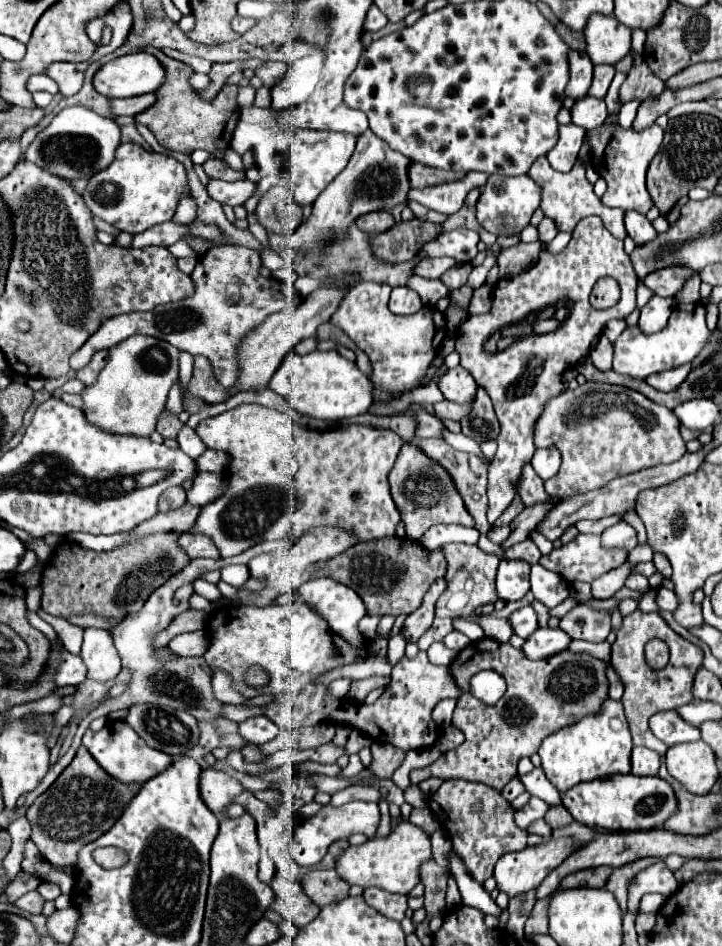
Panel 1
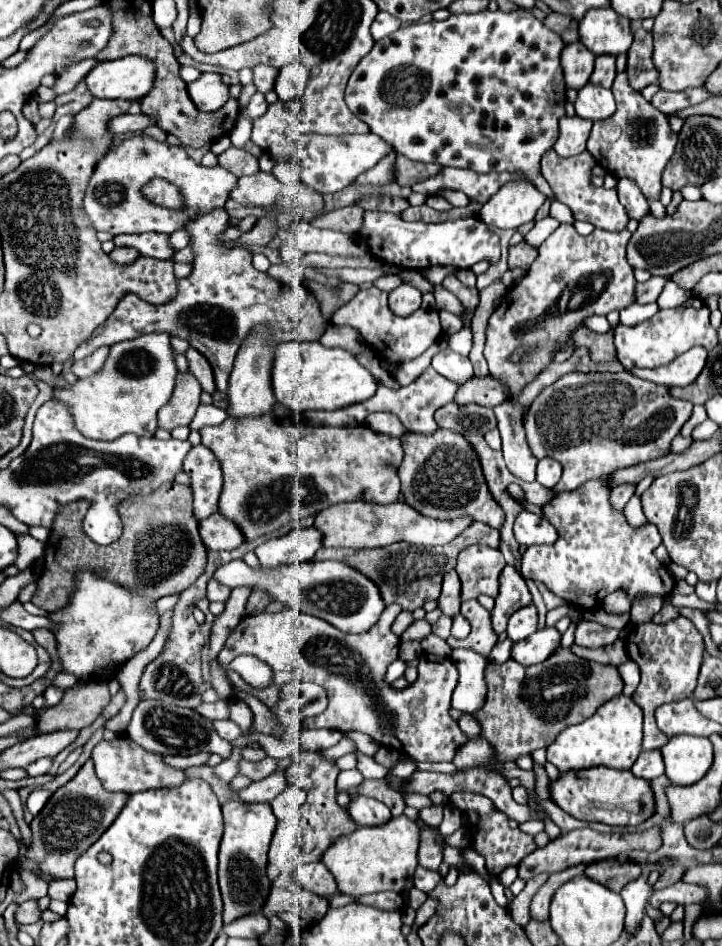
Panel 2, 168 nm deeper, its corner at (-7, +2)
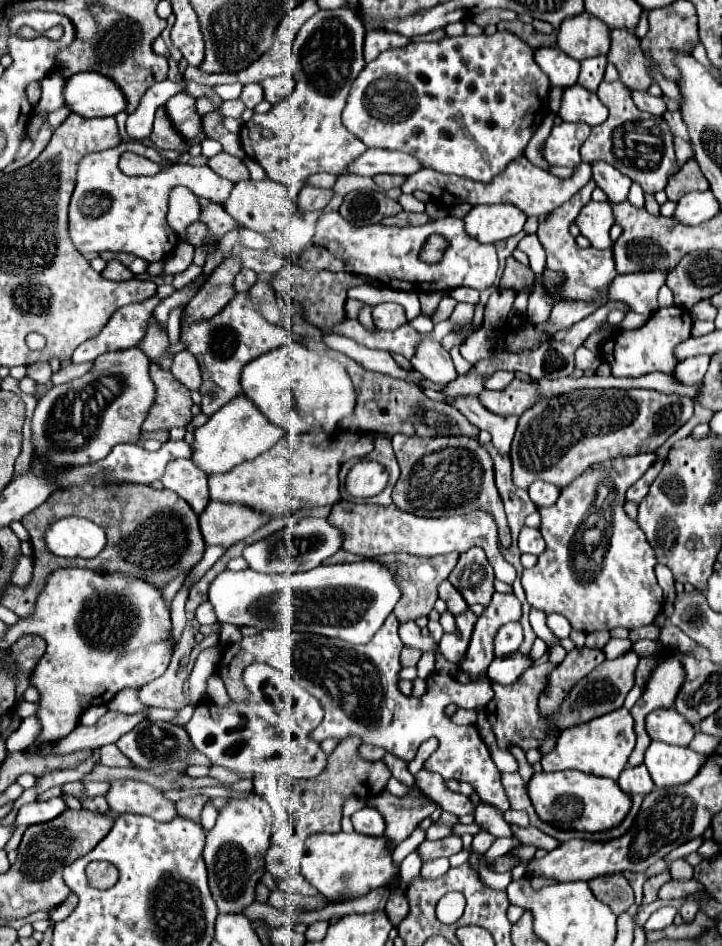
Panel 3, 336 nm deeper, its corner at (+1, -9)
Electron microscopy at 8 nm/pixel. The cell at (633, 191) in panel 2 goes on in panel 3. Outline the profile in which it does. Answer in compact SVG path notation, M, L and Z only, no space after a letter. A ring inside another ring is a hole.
M592 162L592 180L598 188L602 188L610 202L624 202L630 190L632 180L626 178L620 170L614 170L614 166L606 162Z

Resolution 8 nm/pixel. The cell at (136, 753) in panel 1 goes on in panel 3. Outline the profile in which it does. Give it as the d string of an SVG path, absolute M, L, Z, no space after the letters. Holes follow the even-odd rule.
M112 780L112 788L106 794L110 812L116 814L140 814L158 822L170 822L176 818L174 802L166 800L160 790L136 780Z

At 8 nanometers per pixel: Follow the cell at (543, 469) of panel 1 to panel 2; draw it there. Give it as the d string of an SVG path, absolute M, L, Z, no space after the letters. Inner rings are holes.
M546 457L546 459L540 459L540 461L538 461L536 481L538 481L538 483L542 483L544 487L552 489L552 487L558 483L560 475L562 475L562 465L560 465L556 459Z

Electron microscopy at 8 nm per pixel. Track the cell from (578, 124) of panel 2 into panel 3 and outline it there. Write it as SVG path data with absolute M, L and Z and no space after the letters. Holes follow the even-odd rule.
M562 122L552 128L550 136L542 144L542 158L550 166L576 168L580 160L580 146L588 138L590 126L584 122Z

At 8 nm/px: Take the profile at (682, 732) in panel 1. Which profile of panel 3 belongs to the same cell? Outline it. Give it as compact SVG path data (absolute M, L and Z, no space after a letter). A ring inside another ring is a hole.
M662 708L646 716L646 732L652 740L688 746L696 734L696 728L690 726L674 708Z

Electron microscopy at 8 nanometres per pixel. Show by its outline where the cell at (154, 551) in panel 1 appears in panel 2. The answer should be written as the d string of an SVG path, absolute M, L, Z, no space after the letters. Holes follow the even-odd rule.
M176 481L166 483L158 487L148 497L134 497L124 503L120 503L120 517L124 523L124 533L114 545L98 547L92 539L86 537L82 531L82 519L88 511L88 501L80 499L70 505L64 505L56 519L54 527L50 531L50 537L46 541L46 553L44 553L44 569L38 579L38 593L34 595L32 603L38 607L64 607L68 605L74 589L76 589L76 575L80 571L90 571L110 583L118 583L118 587L126 587L126 591L148 597L148 599L160 599L166 595L176 595L178 591L184 591L190 587L198 575L202 575L206 567L206 547L198 535L198 521L192 515L192 489L188 485L180 485Z

